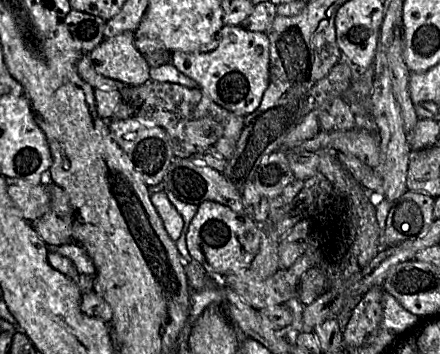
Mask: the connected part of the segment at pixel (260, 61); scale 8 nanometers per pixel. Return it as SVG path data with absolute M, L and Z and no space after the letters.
M223 25L218 46L209 52L173 51L174 67L197 82L198 87L216 104L240 116L247 116L260 105L269 85L270 43L264 32L254 32L241 25Z

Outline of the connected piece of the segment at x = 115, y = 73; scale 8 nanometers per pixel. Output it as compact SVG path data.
M134 31L104 38L88 55L94 70L104 77L124 85L150 81L150 66L135 46Z

